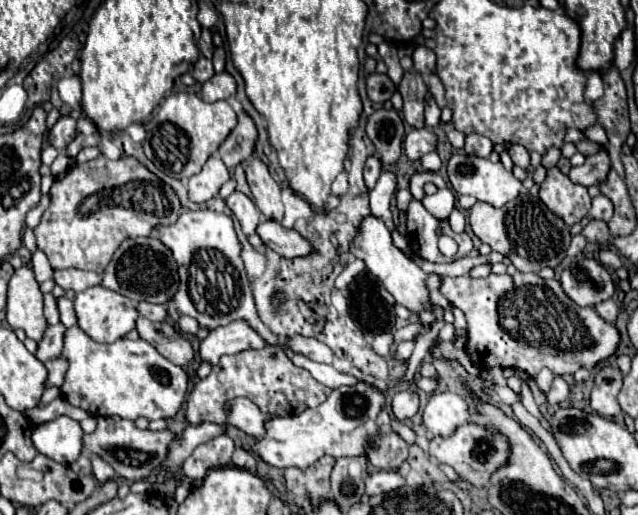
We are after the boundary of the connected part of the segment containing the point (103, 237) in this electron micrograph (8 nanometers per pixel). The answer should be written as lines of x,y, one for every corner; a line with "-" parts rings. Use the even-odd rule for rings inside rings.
99,155
87,163
75,165
67,175
53,181
51,187
51,205
41,217
39,227
33,229
37,237
37,247
47,255
53,269
87,269
95,273
103,273
107,263
111,261
115,249
127,237
151,235
159,225
173,225
179,219
181,203
177,193
157,179
147,167
143,167
135,157
121,157
117,161

